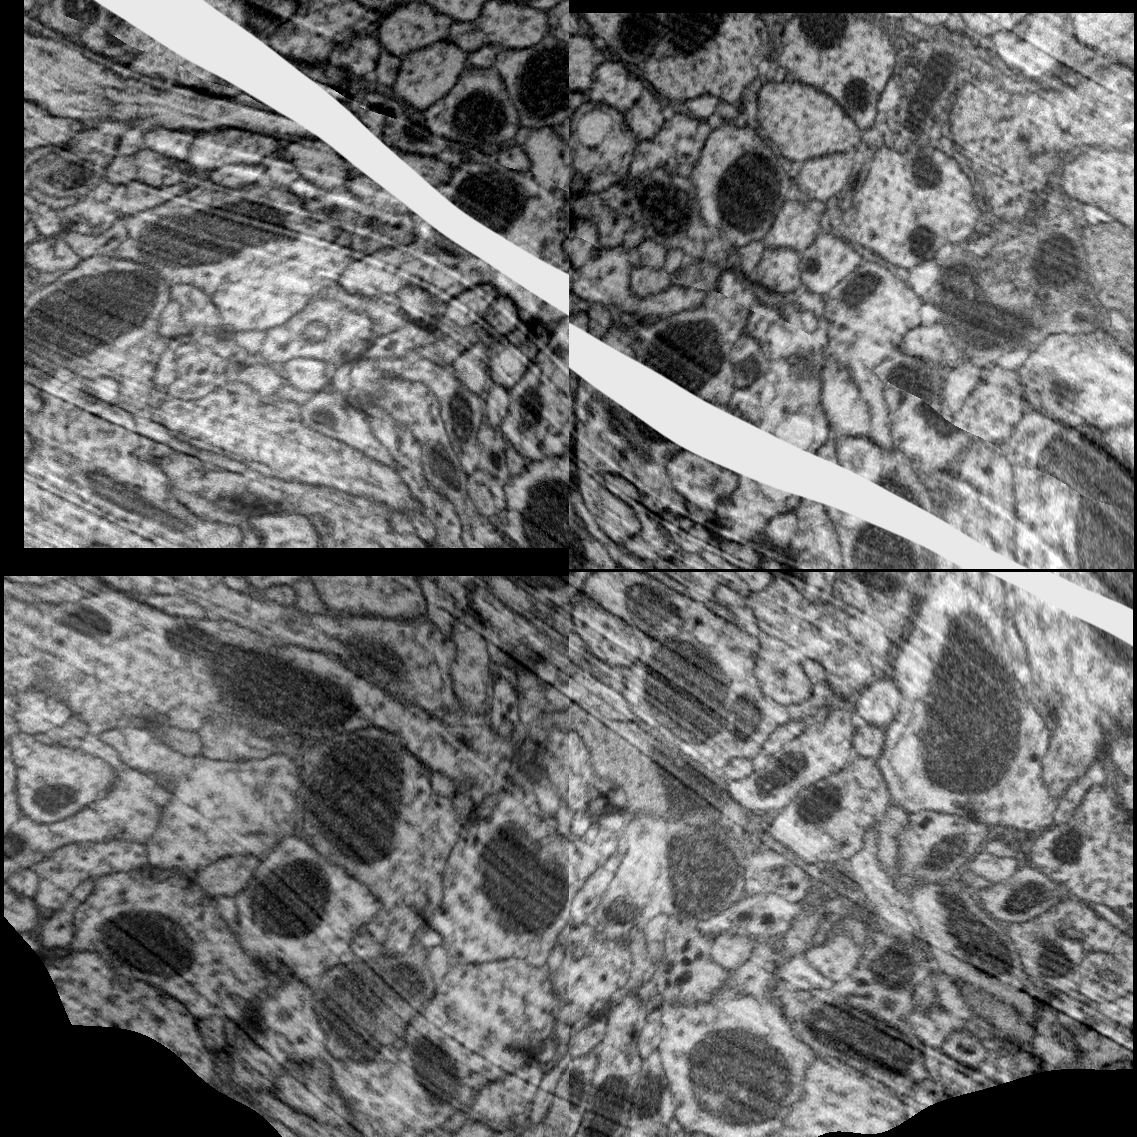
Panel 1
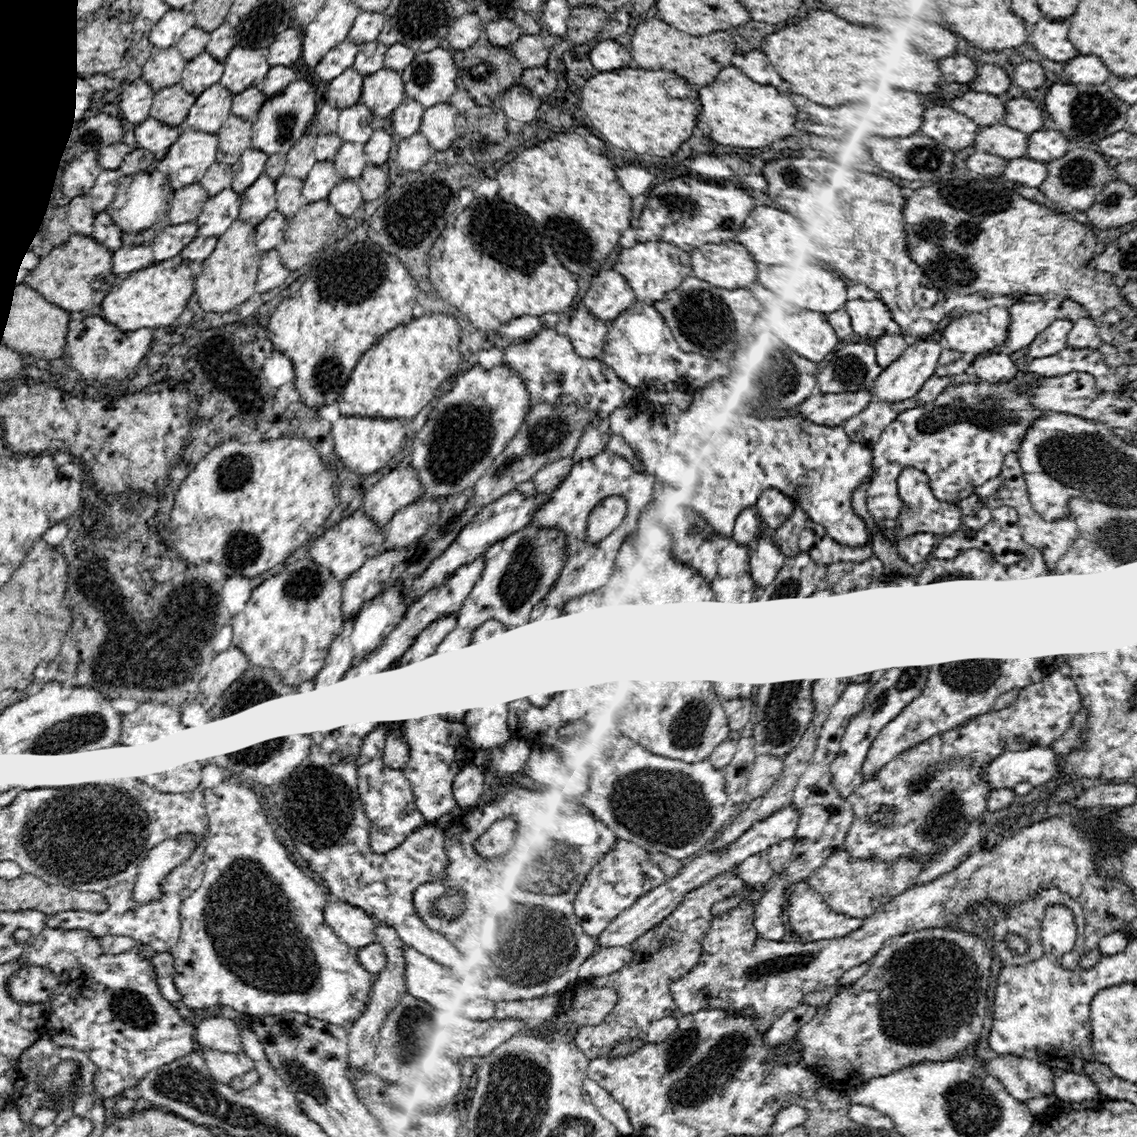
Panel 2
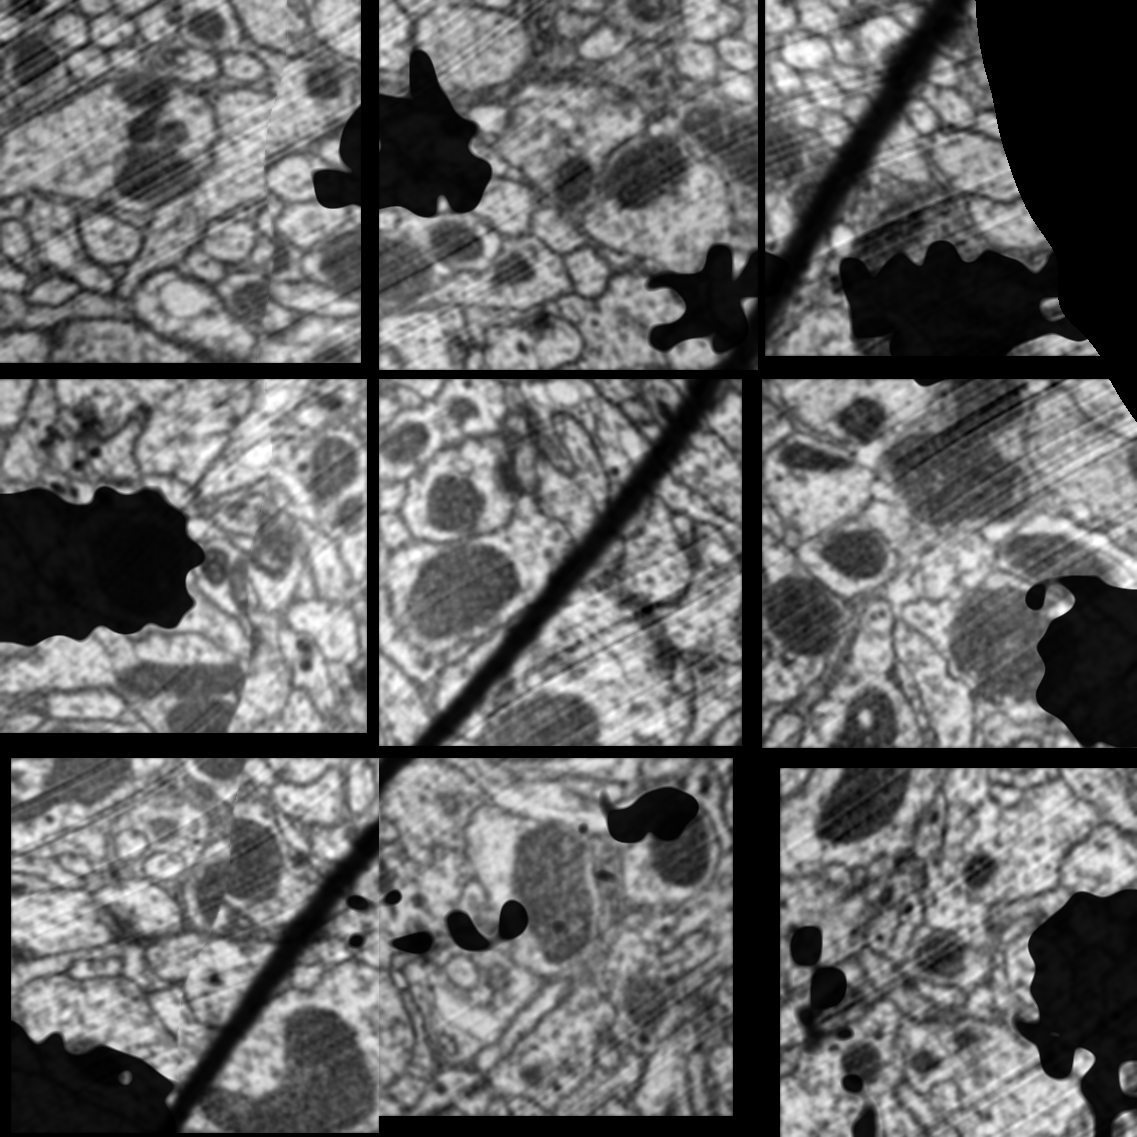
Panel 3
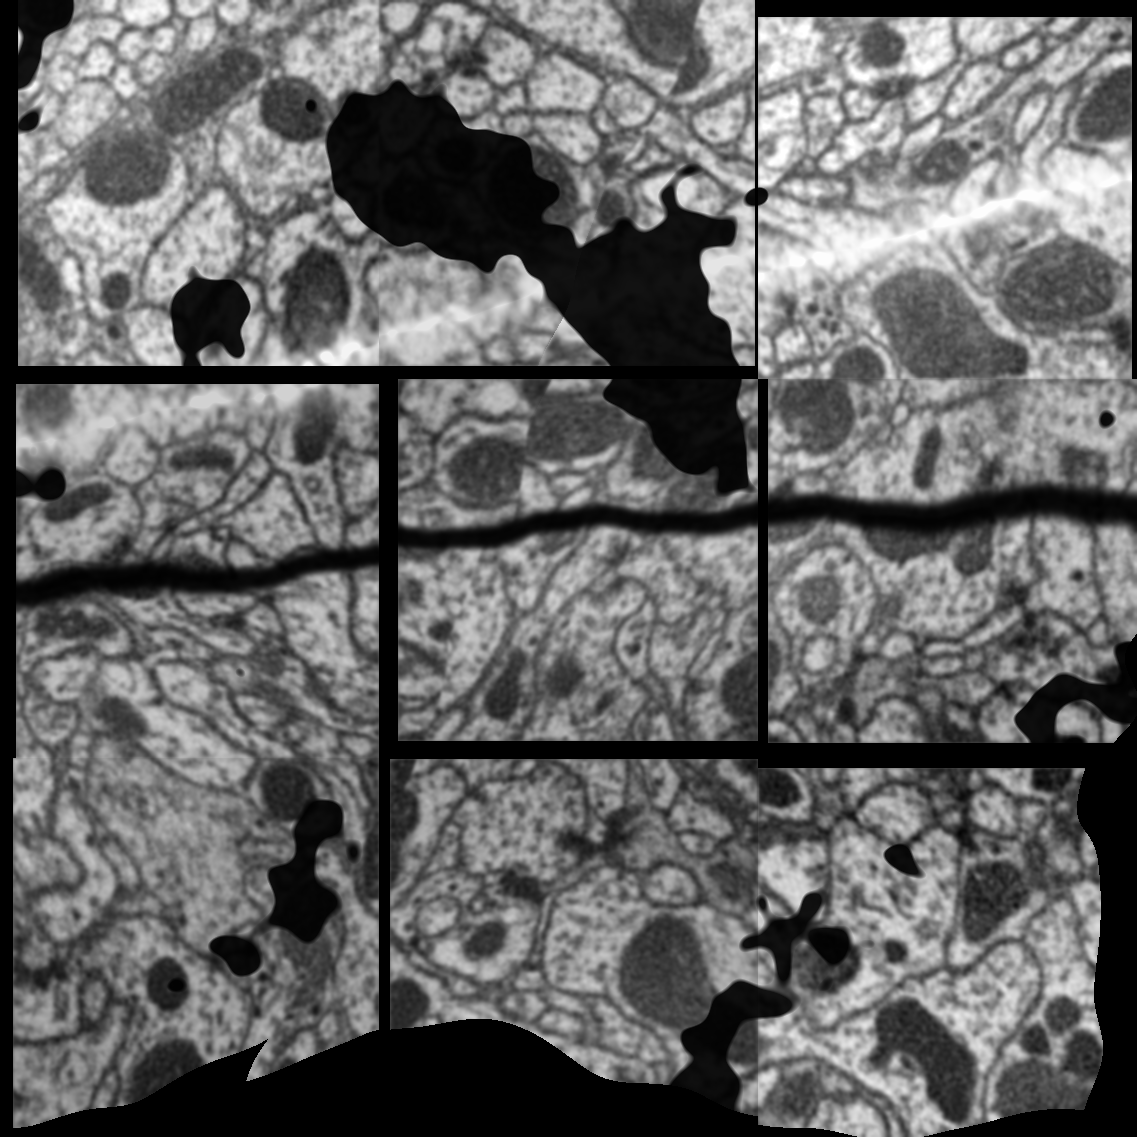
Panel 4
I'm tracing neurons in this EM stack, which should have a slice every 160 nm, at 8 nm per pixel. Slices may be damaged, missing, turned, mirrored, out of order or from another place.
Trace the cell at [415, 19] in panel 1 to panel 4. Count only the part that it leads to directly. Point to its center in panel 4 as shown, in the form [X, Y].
[559, 83]

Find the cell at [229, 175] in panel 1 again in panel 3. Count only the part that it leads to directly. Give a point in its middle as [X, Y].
[54, 290]

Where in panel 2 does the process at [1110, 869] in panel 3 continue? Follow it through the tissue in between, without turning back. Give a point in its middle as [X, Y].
[29, 985]

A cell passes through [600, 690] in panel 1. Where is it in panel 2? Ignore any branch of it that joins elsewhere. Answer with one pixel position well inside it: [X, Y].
[605, 961]

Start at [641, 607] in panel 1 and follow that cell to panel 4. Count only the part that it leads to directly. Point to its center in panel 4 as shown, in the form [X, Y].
[306, 597]

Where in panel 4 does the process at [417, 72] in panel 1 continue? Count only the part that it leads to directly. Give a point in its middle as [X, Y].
[573, 137]

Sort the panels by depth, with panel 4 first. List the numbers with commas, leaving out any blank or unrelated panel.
4, 3, 2, 1

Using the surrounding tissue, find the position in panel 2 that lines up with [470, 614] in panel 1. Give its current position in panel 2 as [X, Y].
[787, 856]

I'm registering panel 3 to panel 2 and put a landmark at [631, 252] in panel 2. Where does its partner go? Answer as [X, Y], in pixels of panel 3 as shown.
[517, 182]

